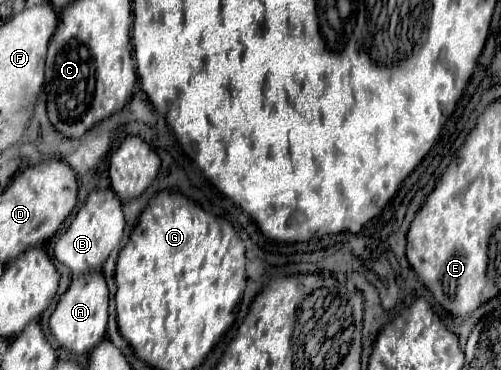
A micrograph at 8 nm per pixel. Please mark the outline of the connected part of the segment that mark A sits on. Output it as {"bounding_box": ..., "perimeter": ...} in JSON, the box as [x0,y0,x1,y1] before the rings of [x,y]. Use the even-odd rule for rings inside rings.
{"bounding_box":[50,271,108,353],"perimeter":[[[102,271],[90,273],[90,277],[74,277],[68,291],[62,293],[52,317],[50,329],[62,347],[72,353],[86,353],[106,335],[108,321],[108,287],[102,277]]]}

